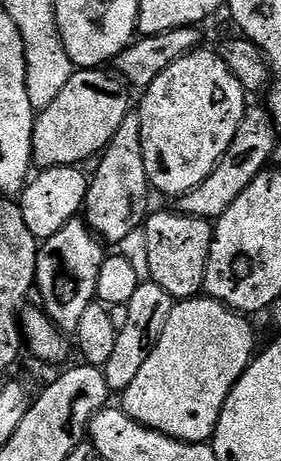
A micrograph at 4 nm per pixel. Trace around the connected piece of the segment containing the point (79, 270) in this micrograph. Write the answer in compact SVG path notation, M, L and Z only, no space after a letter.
M80 216L70 220L70 224L62 228L62 232L54 232L54 236L43 239L42 245L36 251L34 290L37 295L40 293L42 309L49 314L58 329L75 332L86 308L97 301L98 272L102 272L105 257L105 243L93 234L87 222Z

